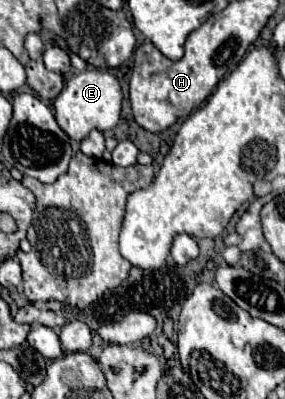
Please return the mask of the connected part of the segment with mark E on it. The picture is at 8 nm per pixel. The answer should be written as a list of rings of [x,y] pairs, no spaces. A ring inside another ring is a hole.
[[[89,67],[85,73],[77,73],[71,81],[67,81],[63,91],[55,99],[53,103],[55,119],[59,127],[69,135],[71,141],[81,143],[81,139],[85,139],[89,131],[93,129],[107,131],[117,125],[119,113],[121,113],[121,99],[123,95],[117,79],[109,71],[99,71],[95,67]]]

